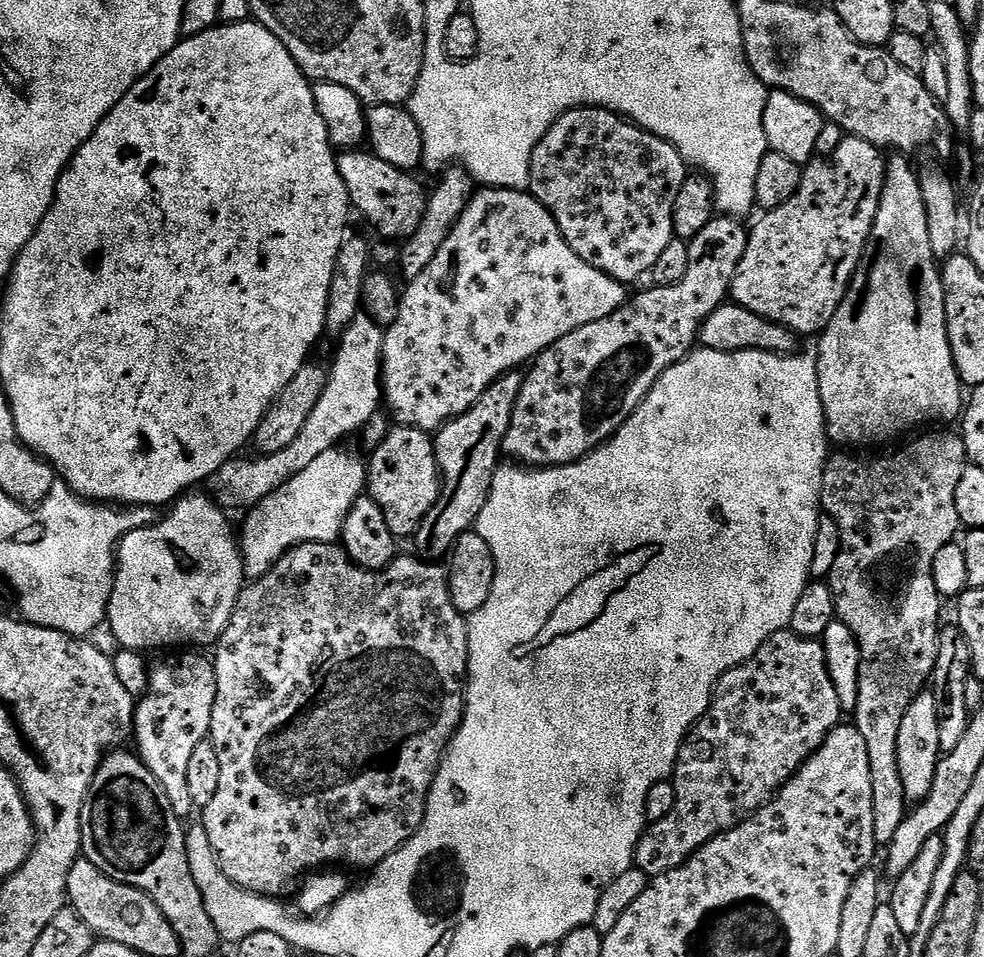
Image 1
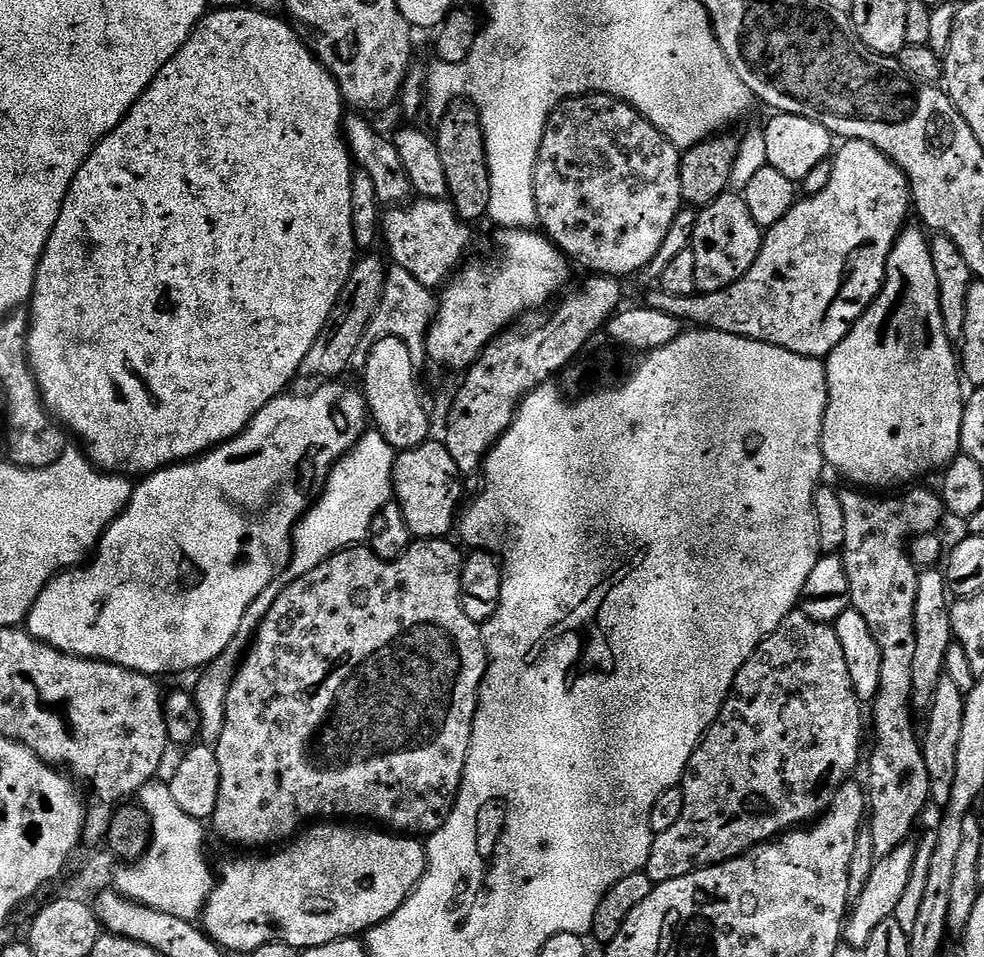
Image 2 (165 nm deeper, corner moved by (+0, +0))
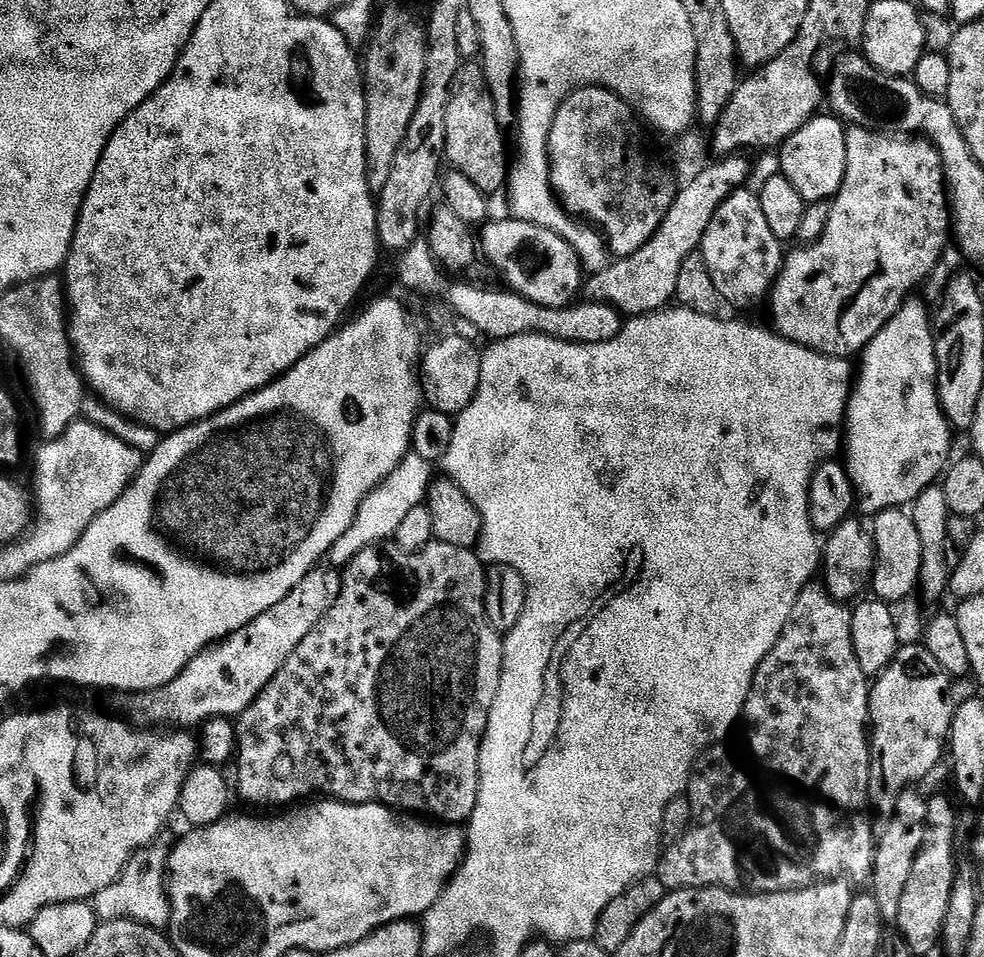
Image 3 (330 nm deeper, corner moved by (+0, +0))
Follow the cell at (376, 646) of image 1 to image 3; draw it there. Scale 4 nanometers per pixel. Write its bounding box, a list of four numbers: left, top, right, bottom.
[234,542,504,825]

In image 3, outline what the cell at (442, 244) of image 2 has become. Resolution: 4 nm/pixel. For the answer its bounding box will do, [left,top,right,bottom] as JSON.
[478,218,586,308]

